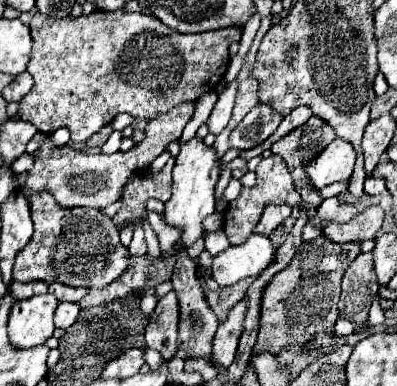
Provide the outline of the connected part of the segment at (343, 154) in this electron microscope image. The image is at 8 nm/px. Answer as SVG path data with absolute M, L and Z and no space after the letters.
M336 138L316 160L306 164L306 174L320 190L328 184L348 180L356 162L356 150L350 142Z

